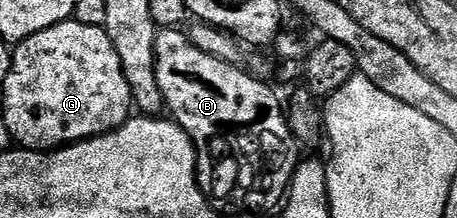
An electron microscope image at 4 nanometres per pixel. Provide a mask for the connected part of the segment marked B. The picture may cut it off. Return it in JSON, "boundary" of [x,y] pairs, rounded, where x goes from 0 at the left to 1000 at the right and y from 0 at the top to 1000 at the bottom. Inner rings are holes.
{"boundary":[[[346,138],[339,261],[348,408],[357,408],[368,523],[416,638],[444,642],[464,619],[479,628],[477,656],[492,638],[501,674],[525,674],[521,638],[545,610],[527,601],[527,583],[554,583],[554,601],[584,583],[584,601],[615,601],[615,628],[632,601],[619,472],[584,385],[569,381],[560,339],[525,303],[444,243],[403,138]]]}

